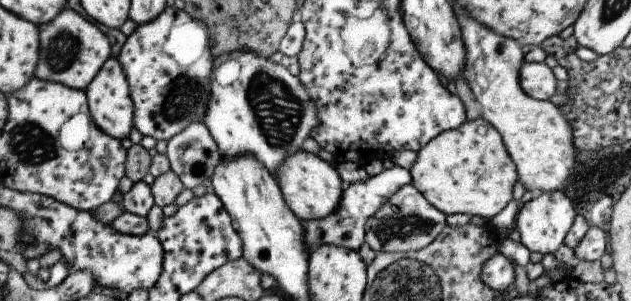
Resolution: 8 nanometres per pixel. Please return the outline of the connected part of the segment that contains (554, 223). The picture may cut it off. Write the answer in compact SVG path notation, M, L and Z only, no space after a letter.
M559 190L542 192L541 195L520 204L514 217L519 241L531 252L552 254L561 244L575 217L573 205Z

